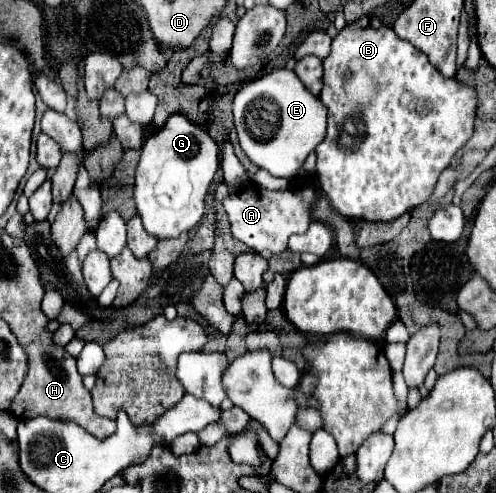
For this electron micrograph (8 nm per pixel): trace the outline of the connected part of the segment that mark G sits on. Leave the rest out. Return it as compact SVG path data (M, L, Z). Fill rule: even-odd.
M175 113L167 119L167 123L157 129L141 149L141 161L135 175L135 205L137 213L143 219L143 227L157 239L179 237L183 231L189 231L205 213L205 197L207 189L213 181L213 175L219 169L219 145L207 133L207 129L199 123L191 123L183 113Z

